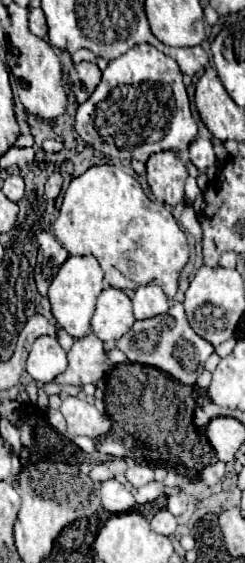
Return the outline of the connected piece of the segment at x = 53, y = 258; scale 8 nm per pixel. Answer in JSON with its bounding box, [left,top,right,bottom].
[34,231,68,295]

